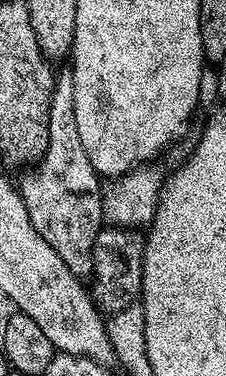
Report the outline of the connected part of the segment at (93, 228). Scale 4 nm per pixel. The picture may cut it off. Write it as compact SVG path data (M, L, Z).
M64 70L64 73L56 76L56 88L52 91L52 105L48 111L48 148L39 163L29 172L32 173L24 181L19 181L18 191L30 214L34 230L38 230L38 234L42 234L42 238L46 238L50 246L54 246L54 250L62 258L62 262L70 266L72 273L81 278L91 277L94 238L98 238L100 229L105 223L104 198L101 177L94 170L90 158L86 158L86 150L82 150L82 138L78 138L78 126L74 122L71 71Z

